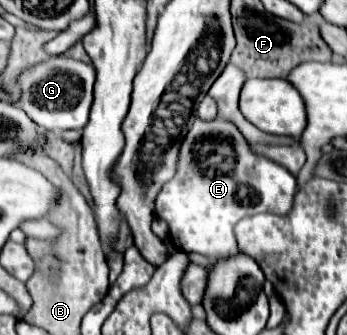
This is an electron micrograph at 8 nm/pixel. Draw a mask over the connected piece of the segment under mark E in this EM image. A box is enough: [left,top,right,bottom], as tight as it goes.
[155,116,297,258]

